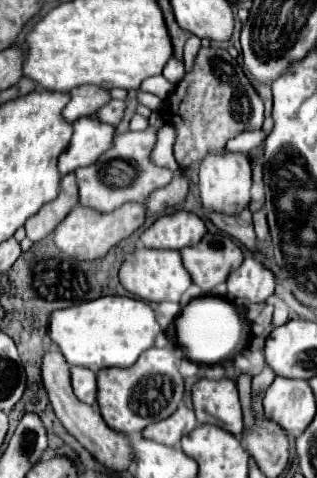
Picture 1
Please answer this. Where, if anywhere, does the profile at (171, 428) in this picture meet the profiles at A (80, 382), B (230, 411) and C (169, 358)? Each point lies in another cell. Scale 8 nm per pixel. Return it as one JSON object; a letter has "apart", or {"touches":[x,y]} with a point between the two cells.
{"A":"apart","B":{"touches":[195,415]},"C":{"touches":[160,420]}}

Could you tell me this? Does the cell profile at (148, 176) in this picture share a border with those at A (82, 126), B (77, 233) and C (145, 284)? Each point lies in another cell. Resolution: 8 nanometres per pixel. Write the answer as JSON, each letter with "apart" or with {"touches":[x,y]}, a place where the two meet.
{"A":{"touches":[99,156]},"B":{"touches":[111,210]},"C":"apart"}

